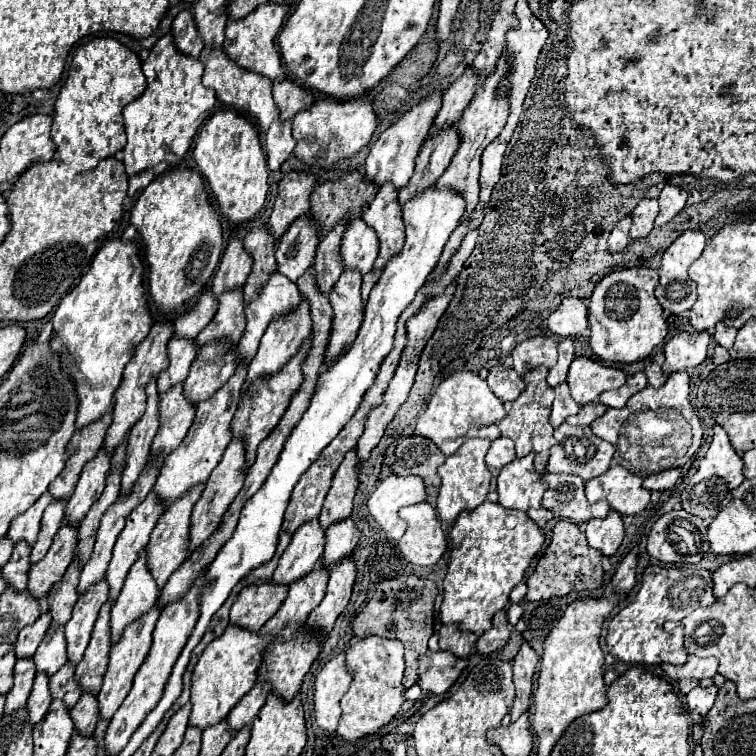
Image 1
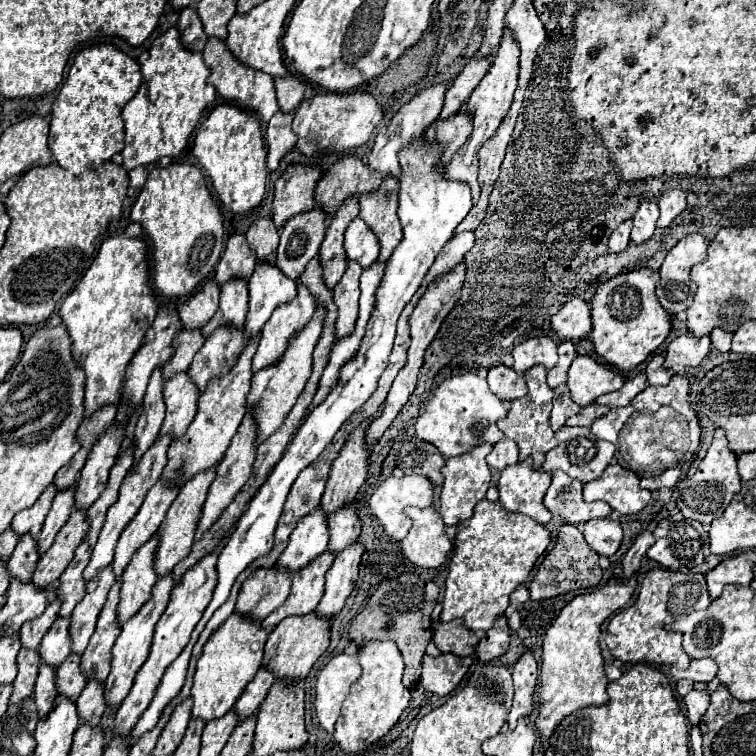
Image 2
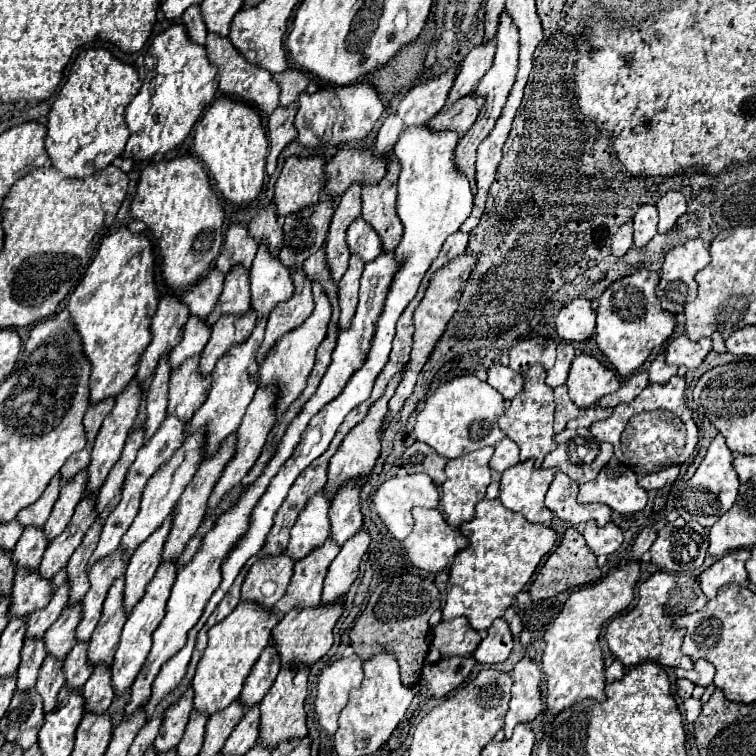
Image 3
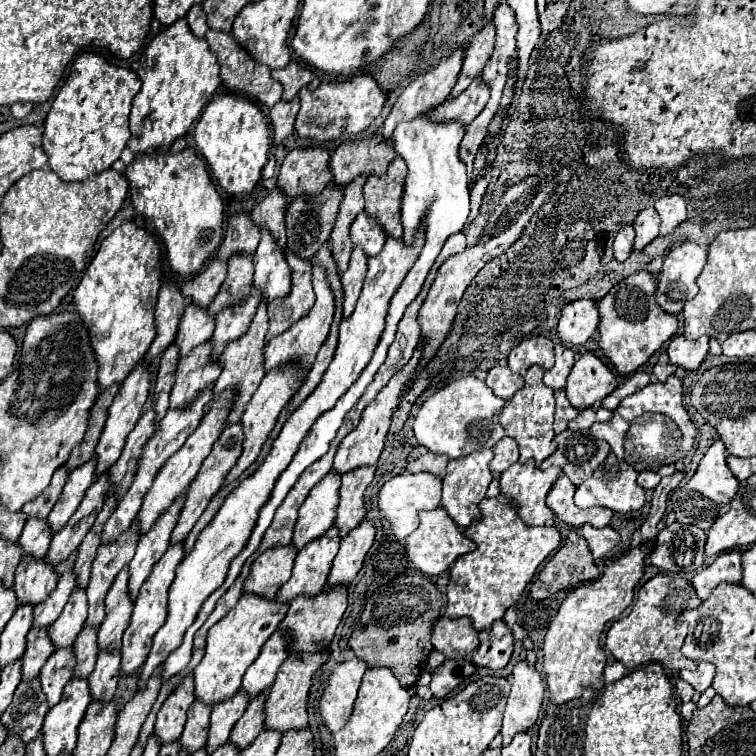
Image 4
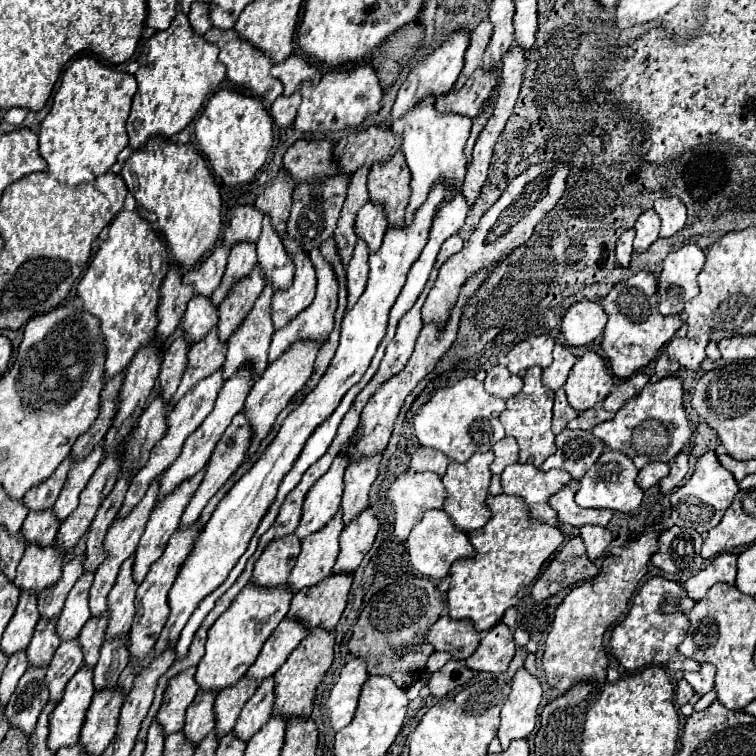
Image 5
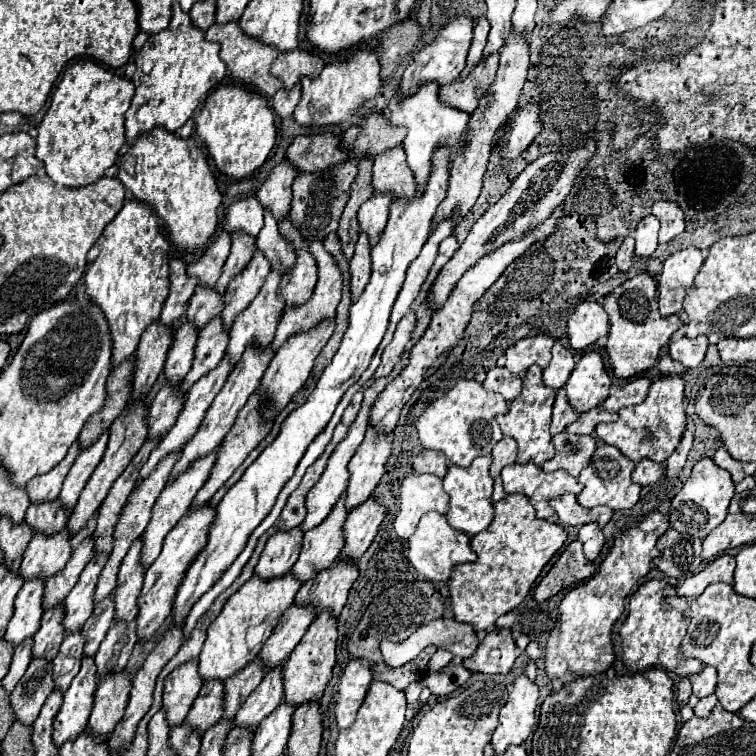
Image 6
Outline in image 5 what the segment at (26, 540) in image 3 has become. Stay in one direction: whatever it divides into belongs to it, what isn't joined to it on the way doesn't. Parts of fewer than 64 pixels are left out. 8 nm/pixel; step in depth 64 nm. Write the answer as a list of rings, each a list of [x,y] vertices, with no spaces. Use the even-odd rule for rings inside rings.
[[[28,512],[22,530],[24,536],[28,538],[28,542],[36,542],[36,544],[52,544],[52,540],[56,538],[56,532],[60,528],[60,520],[56,520],[54,512]]]

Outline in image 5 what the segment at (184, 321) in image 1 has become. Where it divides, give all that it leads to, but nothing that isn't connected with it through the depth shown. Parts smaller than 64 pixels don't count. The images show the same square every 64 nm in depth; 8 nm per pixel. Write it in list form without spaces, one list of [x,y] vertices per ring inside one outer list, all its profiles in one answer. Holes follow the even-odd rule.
[[[220,242],[198,268],[184,274],[184,282],[192,284],[196,294],[212,296],[212,292],[218,288],[224,276],[228,254],[230,254],[230,248],[224,248],[224,242]]]

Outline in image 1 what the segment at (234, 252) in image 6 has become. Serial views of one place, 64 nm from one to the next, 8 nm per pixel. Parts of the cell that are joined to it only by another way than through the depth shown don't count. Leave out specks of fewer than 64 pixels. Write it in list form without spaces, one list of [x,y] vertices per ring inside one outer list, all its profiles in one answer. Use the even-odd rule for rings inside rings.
[[[236,288],[236,292],[224,292],[224,296],[220,296],[220,308],[212,318],[212,324],[208,324],[208,328],[196,336],[198,348],[216,338],[230,338],[232,342],[240,340],[246,326],[244,296],[240,296],[240,292],[242,288]]]

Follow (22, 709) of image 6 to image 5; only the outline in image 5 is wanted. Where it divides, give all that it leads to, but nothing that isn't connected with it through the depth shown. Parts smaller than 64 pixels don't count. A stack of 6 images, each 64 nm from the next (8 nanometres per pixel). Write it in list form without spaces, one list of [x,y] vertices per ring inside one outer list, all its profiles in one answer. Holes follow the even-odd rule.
[[[28,668],[20,678],[10,702],[6,704],[6,716],[14,728],[32,734],[38,722],[38,716],[48,702],[48,688],[44,684],[44,668]]]

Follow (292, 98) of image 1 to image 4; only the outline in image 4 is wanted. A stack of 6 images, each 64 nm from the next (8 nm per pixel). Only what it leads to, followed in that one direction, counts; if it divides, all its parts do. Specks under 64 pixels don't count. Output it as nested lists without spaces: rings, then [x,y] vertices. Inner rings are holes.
[[[290,62],[288,66],[284,66],[280,70],[272,70],[272,76],[276,76],[276,80],[284,86],[282,98],[284,100],[292,100],[300,92],[300,88],[304,88],[306,84],[312,82],[314,70],[304,66],[304,64]]]

